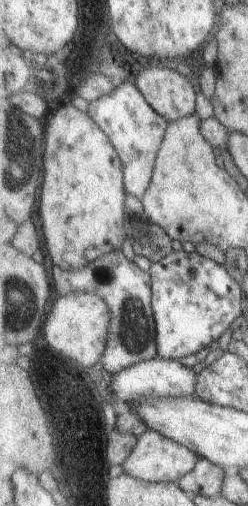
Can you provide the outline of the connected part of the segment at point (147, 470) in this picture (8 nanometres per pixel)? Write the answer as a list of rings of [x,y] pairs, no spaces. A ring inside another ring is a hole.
[[[148,430],[139,437],[140,445],[132,453],[132,457],[124,464],[125,473],[151,482],[179,482],[182,477],[192,473],[200,463],[201,455],[192,451],[191,447],[171,437],[166,437],[156,430]]]

